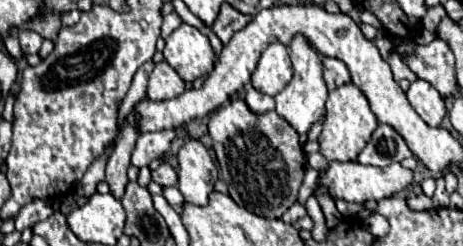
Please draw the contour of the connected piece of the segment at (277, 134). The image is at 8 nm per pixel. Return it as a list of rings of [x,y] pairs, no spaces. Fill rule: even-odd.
[[[235,99],[223,103],[209,115],[209,135],[213,139],[213,151],[219,161],[221,179],[229,187],[229,195],[239,207],[245,207],[259,217],[279,219],[297,201],[297,191],[305,173],[305,153],[299,143],[299,133],[283,117],[279,117],[275,111],[263,115],[253,113],[245,101]]]

